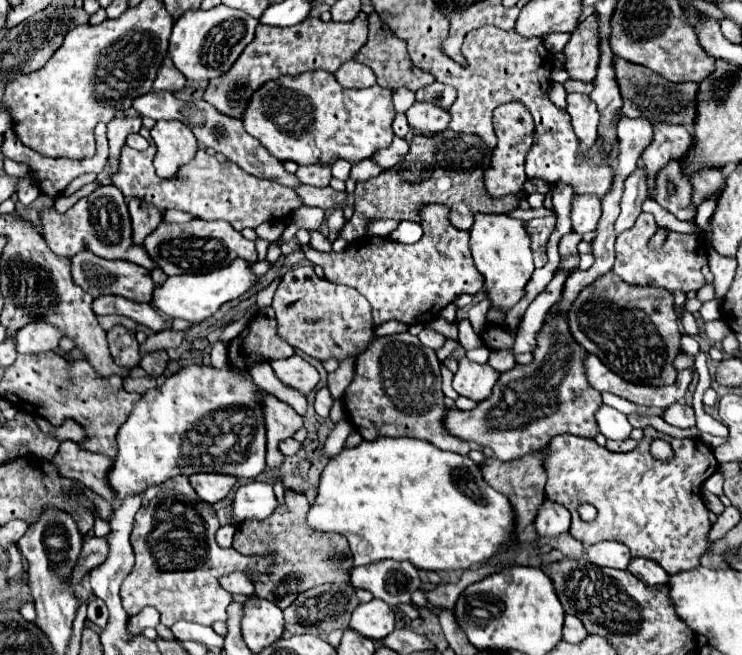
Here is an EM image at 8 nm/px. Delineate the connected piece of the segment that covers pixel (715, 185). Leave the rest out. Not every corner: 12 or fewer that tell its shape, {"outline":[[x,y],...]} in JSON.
{"outline":[[700,171],[688,181],[694,187],[694,207],[718,197],[724,189],[720,171]]}

